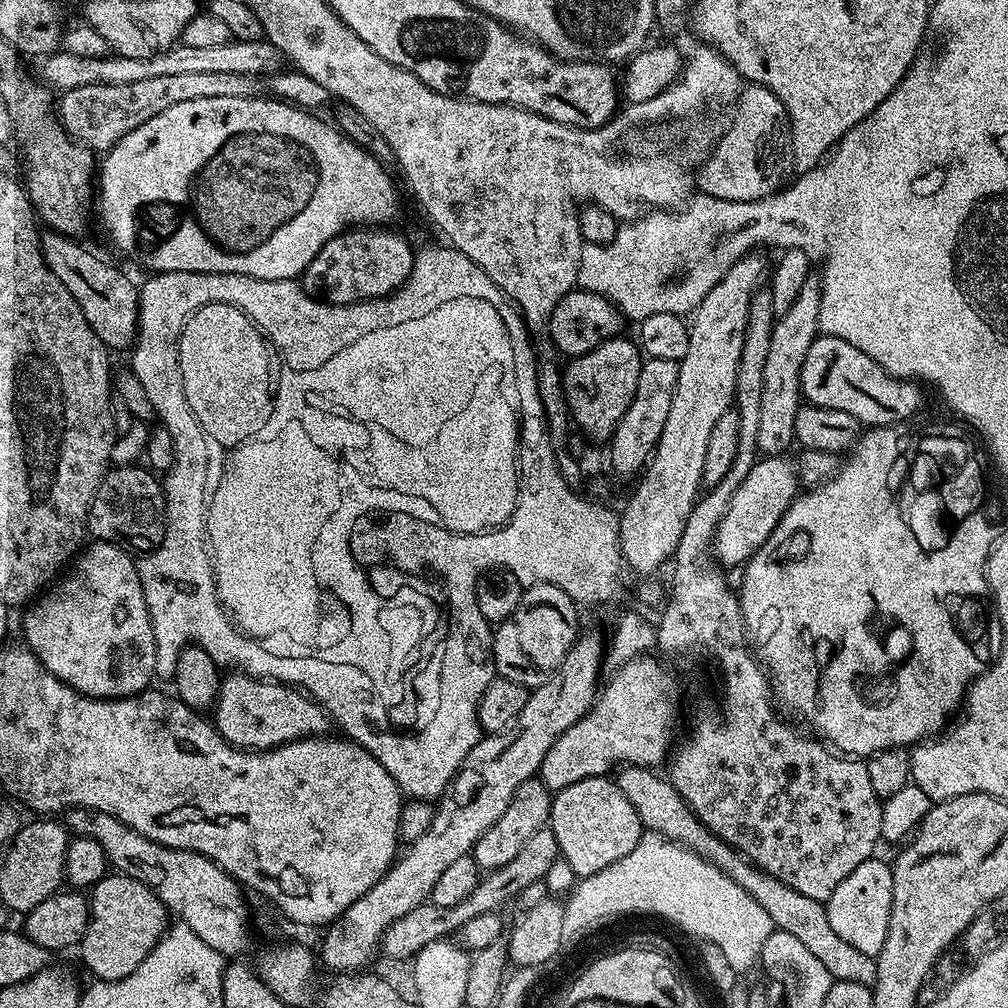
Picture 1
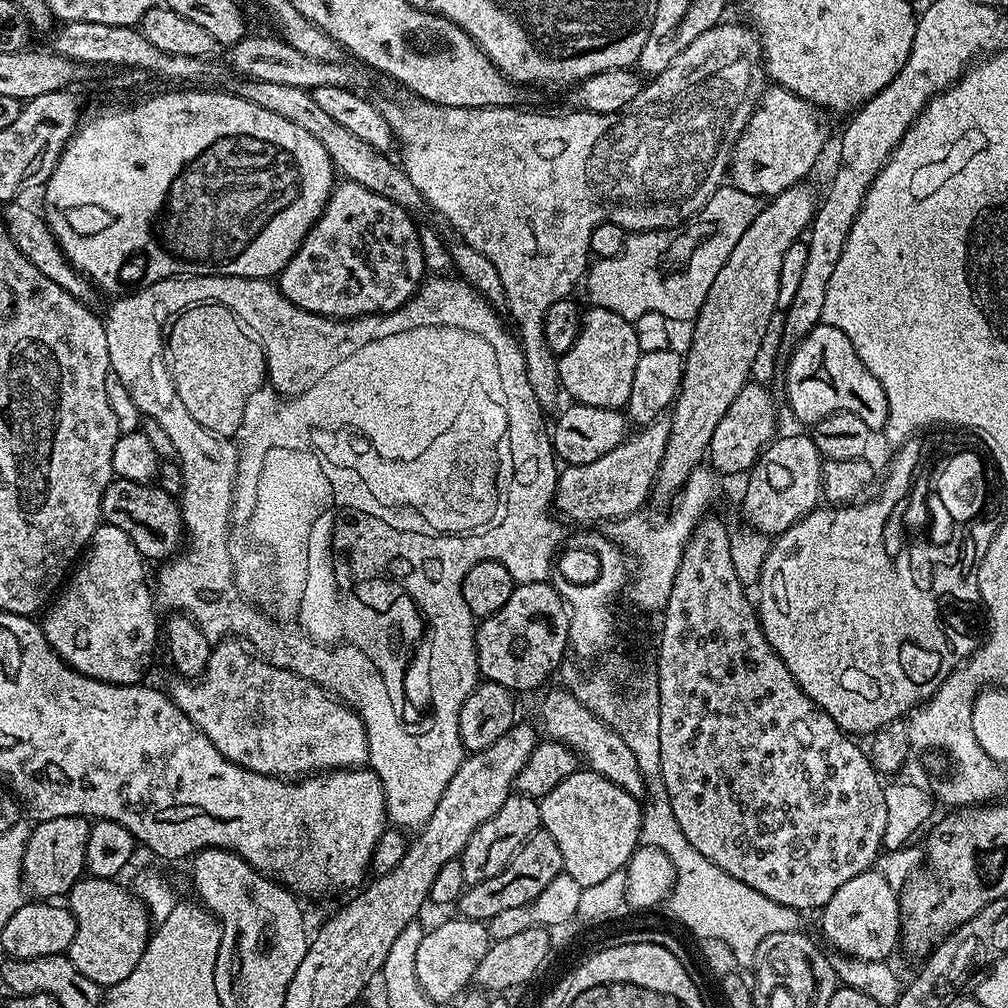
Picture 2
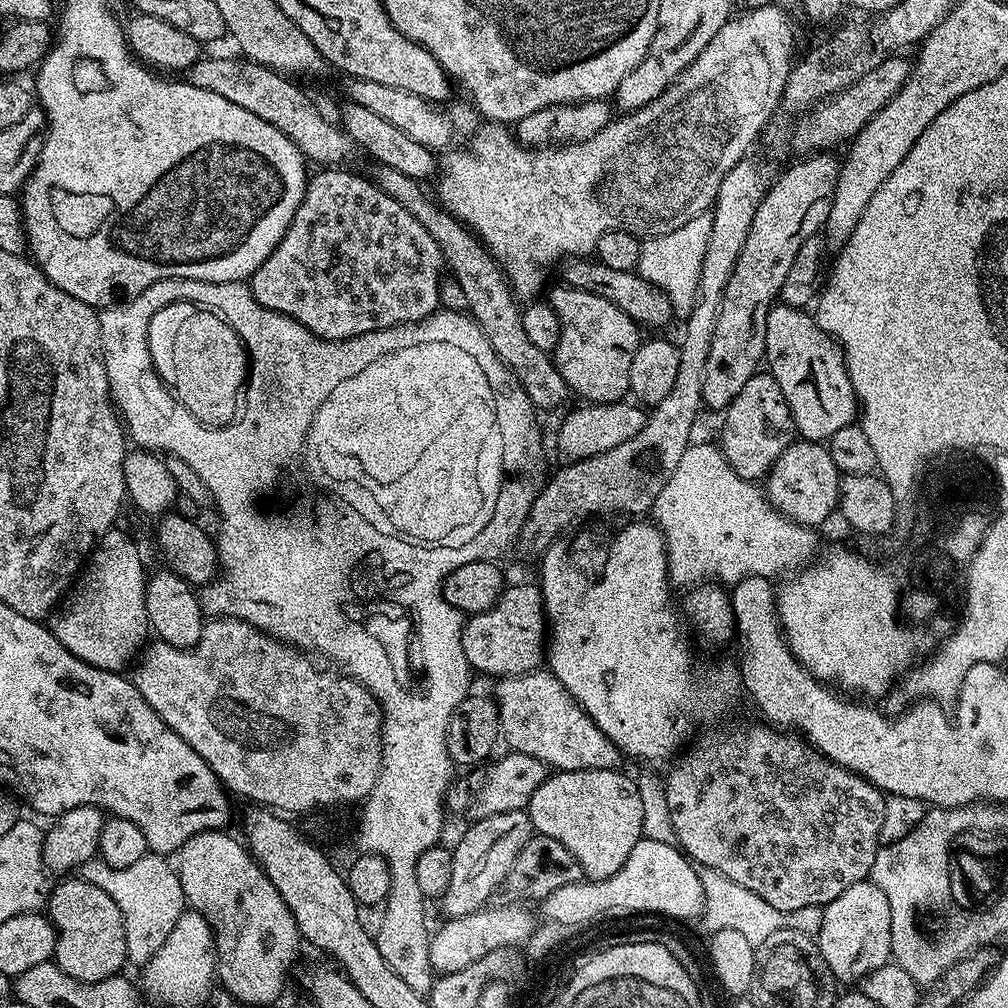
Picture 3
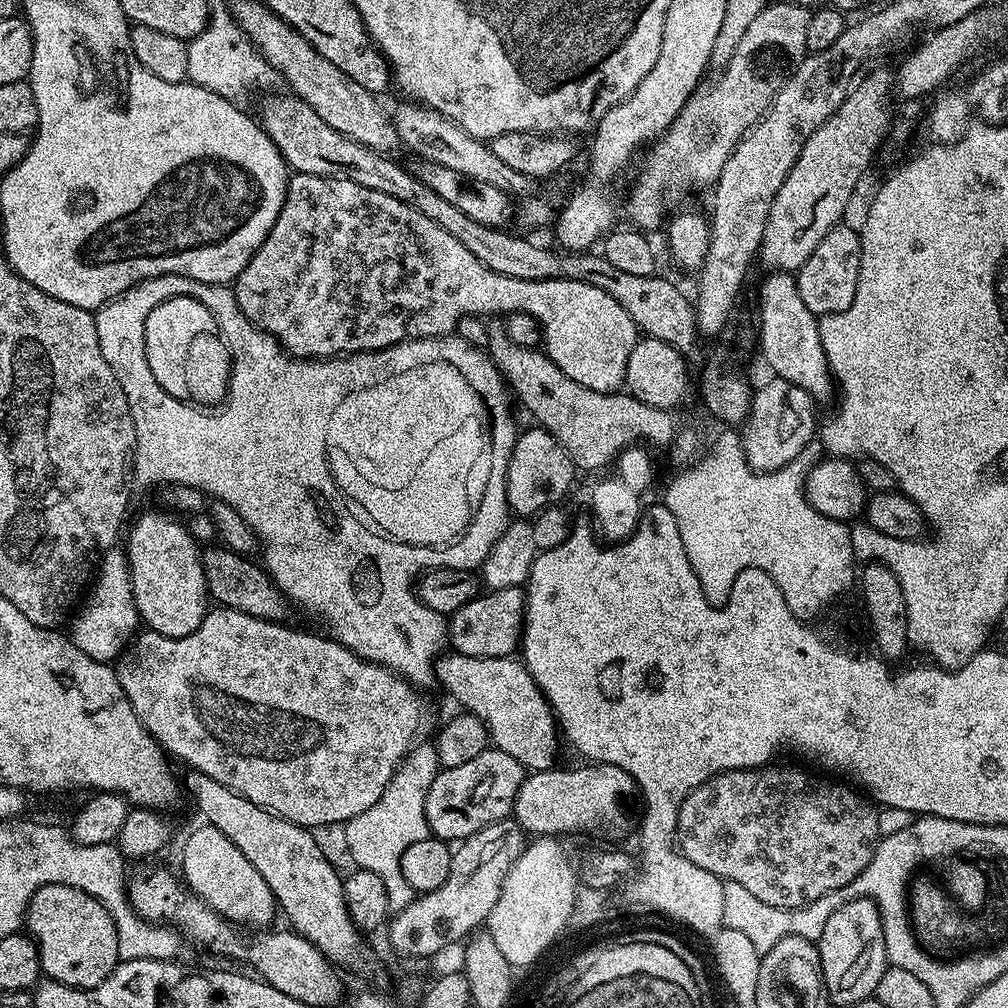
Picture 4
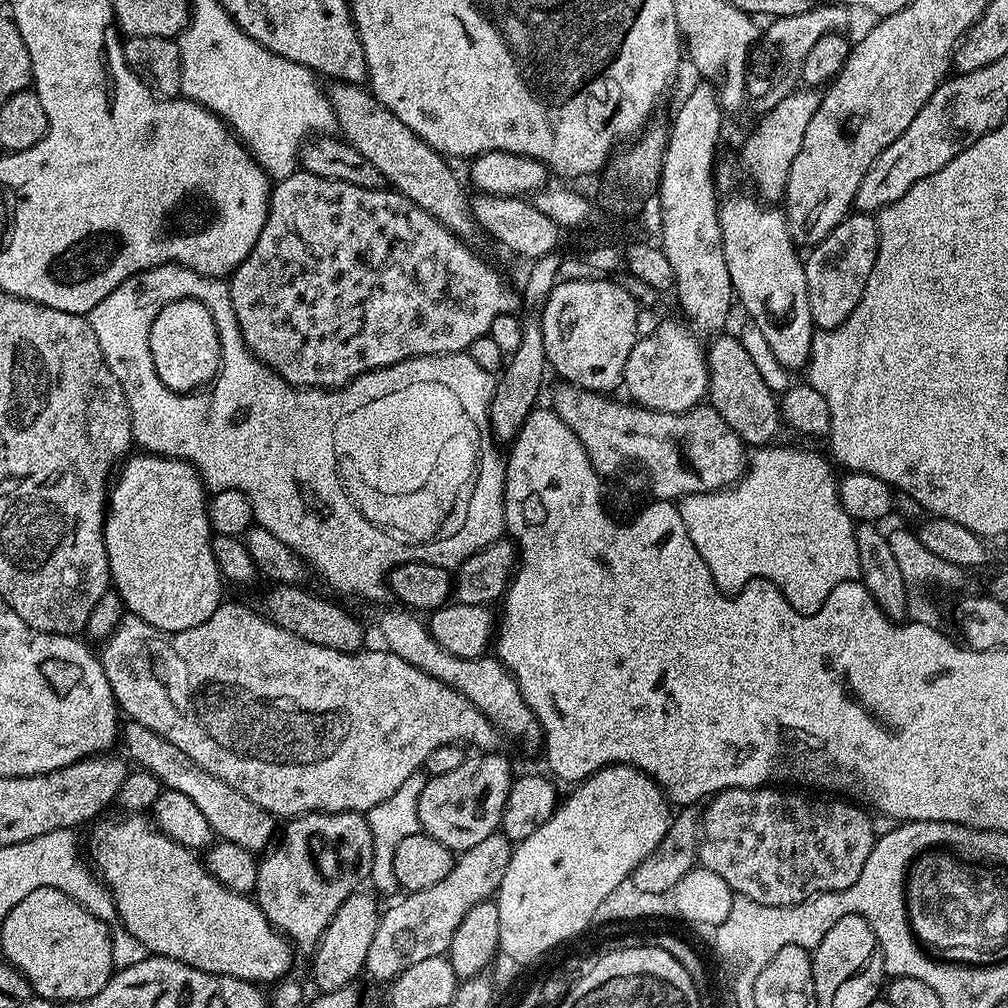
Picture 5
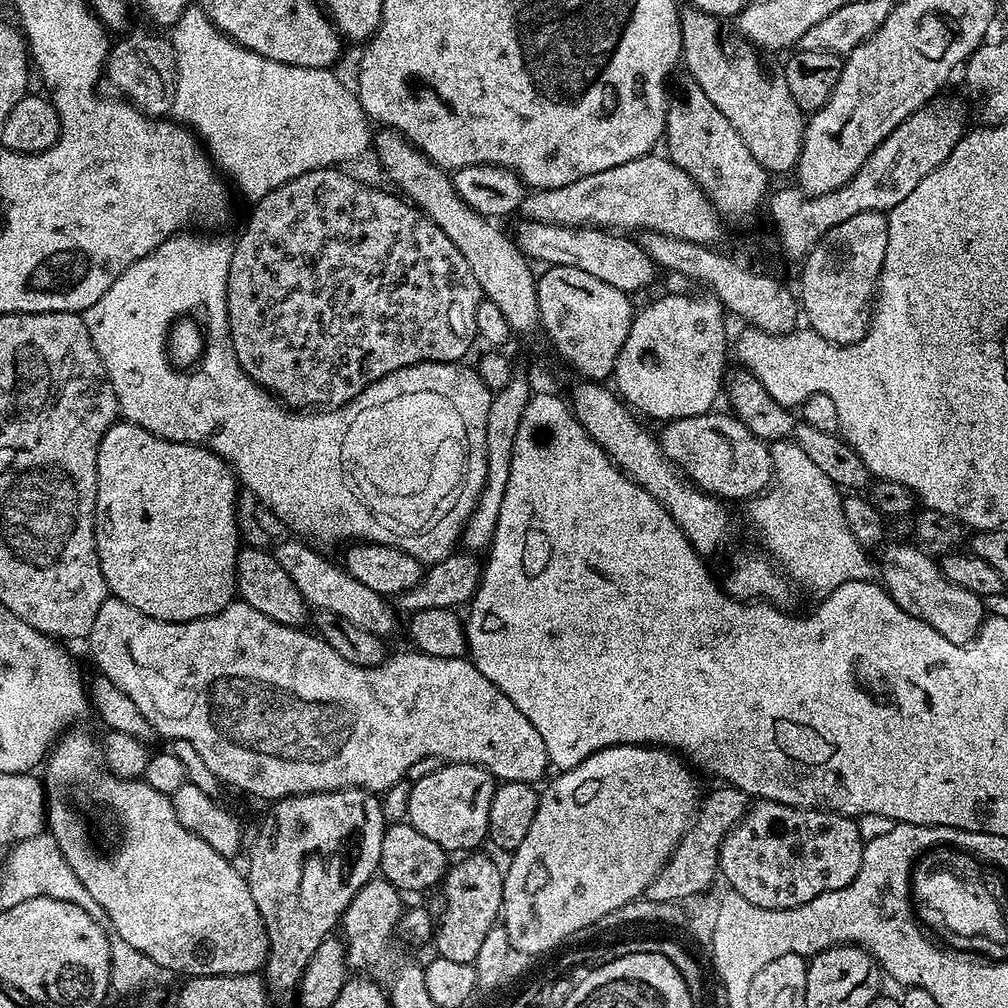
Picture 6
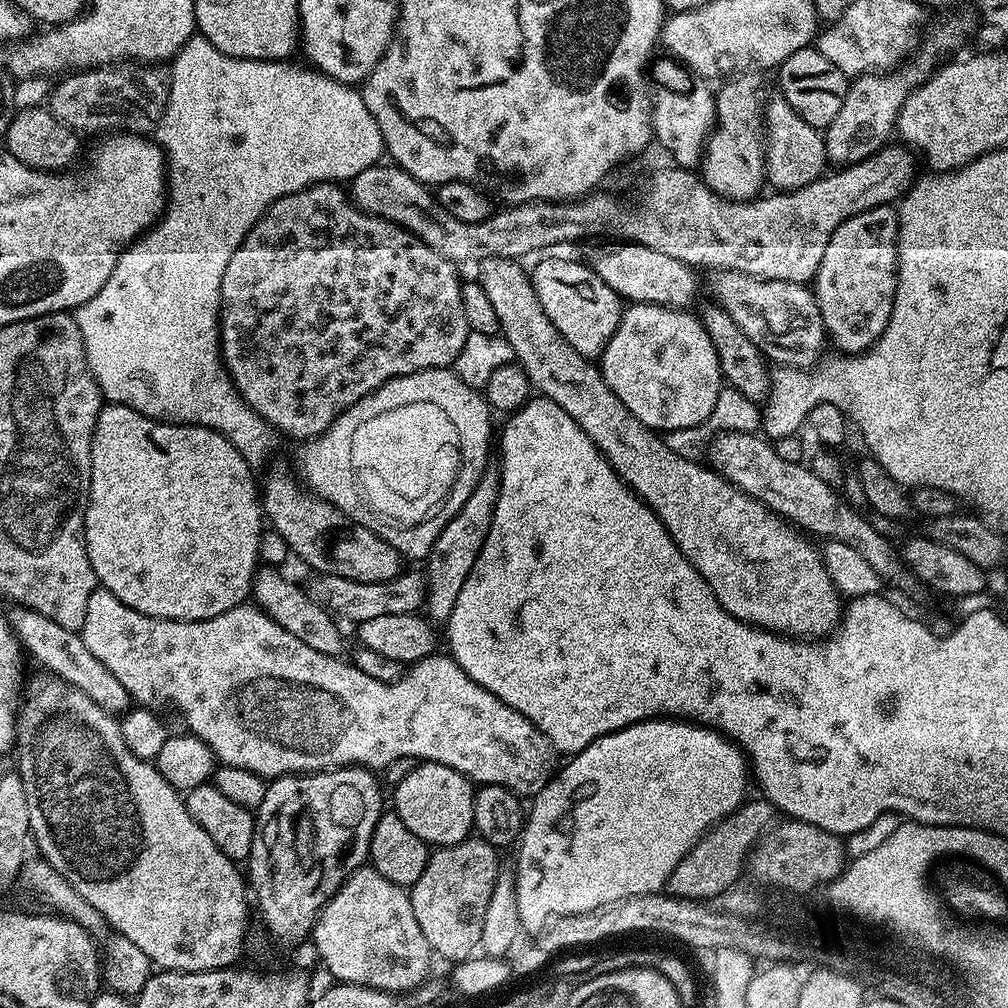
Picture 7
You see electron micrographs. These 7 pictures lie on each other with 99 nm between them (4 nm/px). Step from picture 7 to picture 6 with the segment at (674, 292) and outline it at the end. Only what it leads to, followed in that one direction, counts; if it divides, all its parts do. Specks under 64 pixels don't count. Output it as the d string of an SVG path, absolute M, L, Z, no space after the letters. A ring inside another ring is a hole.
M533 220L520 222L514 231L516 244L529 261L541 260L544 266L574 266L574 270L586 270L586 274L618 290L635 294L651 286L658 267L639 242L620 235L624 234L595 226L571 228Z

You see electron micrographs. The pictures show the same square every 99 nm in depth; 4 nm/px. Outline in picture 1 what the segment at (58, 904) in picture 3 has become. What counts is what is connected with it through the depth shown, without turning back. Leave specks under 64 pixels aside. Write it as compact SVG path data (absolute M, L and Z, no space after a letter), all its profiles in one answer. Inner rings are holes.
M123 874L104 875L90 889L90 907L92 916L78 953L97 980L121 980L126 974L134 974L170 924L170 913L160 898L140 880Z

